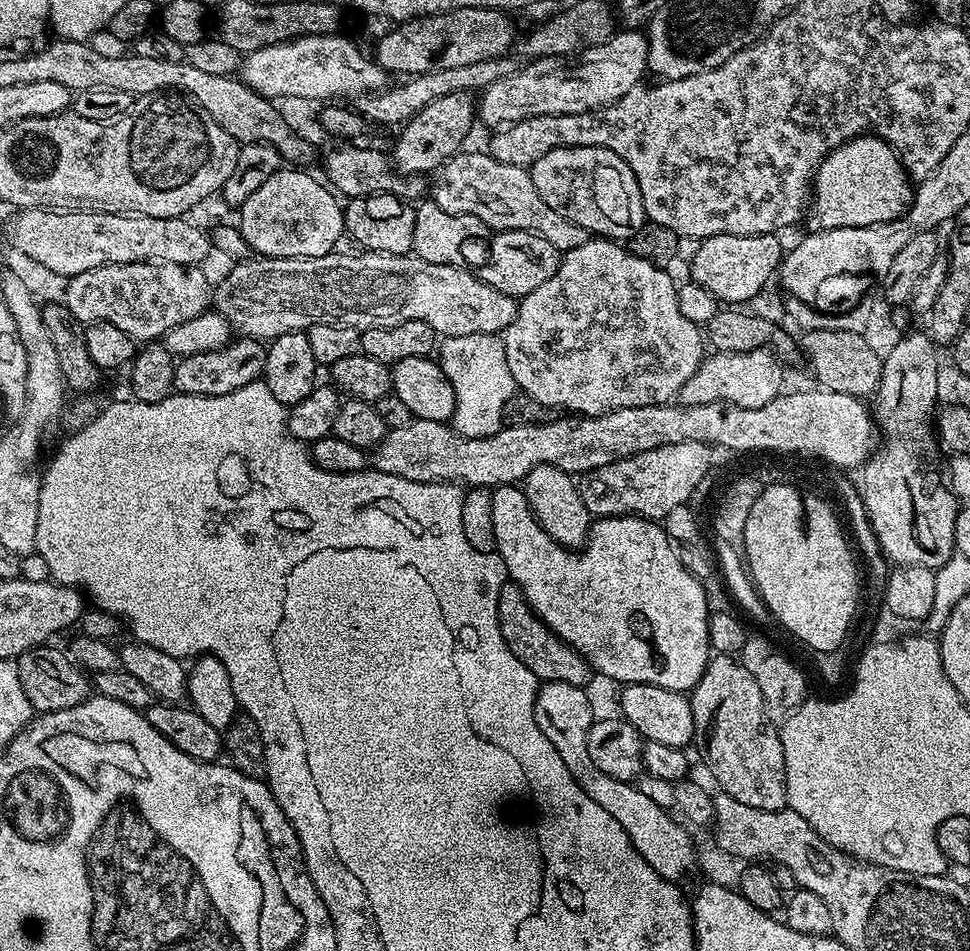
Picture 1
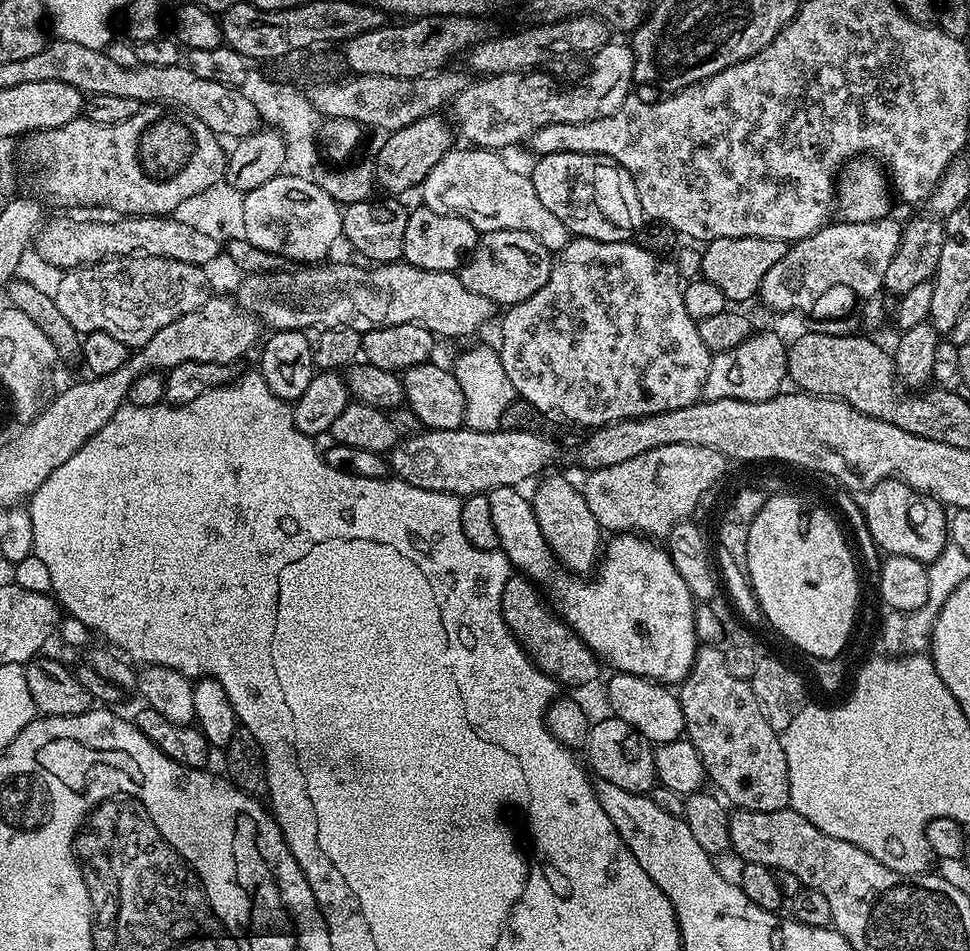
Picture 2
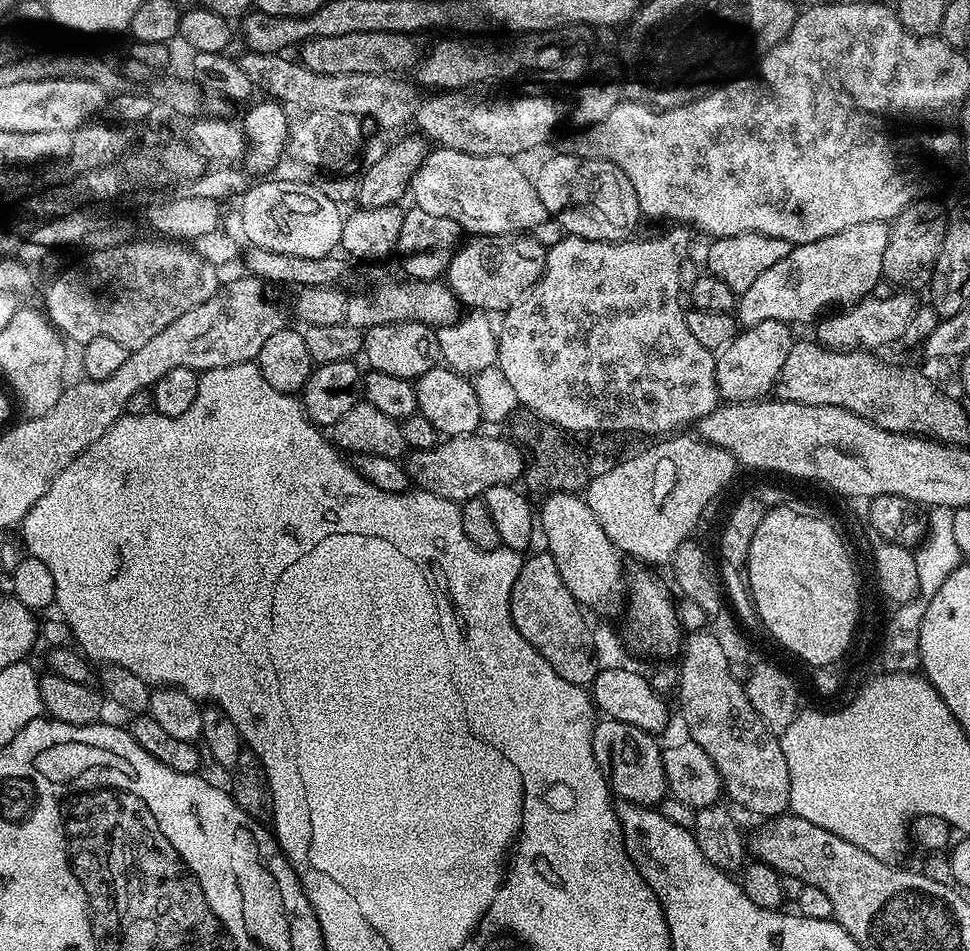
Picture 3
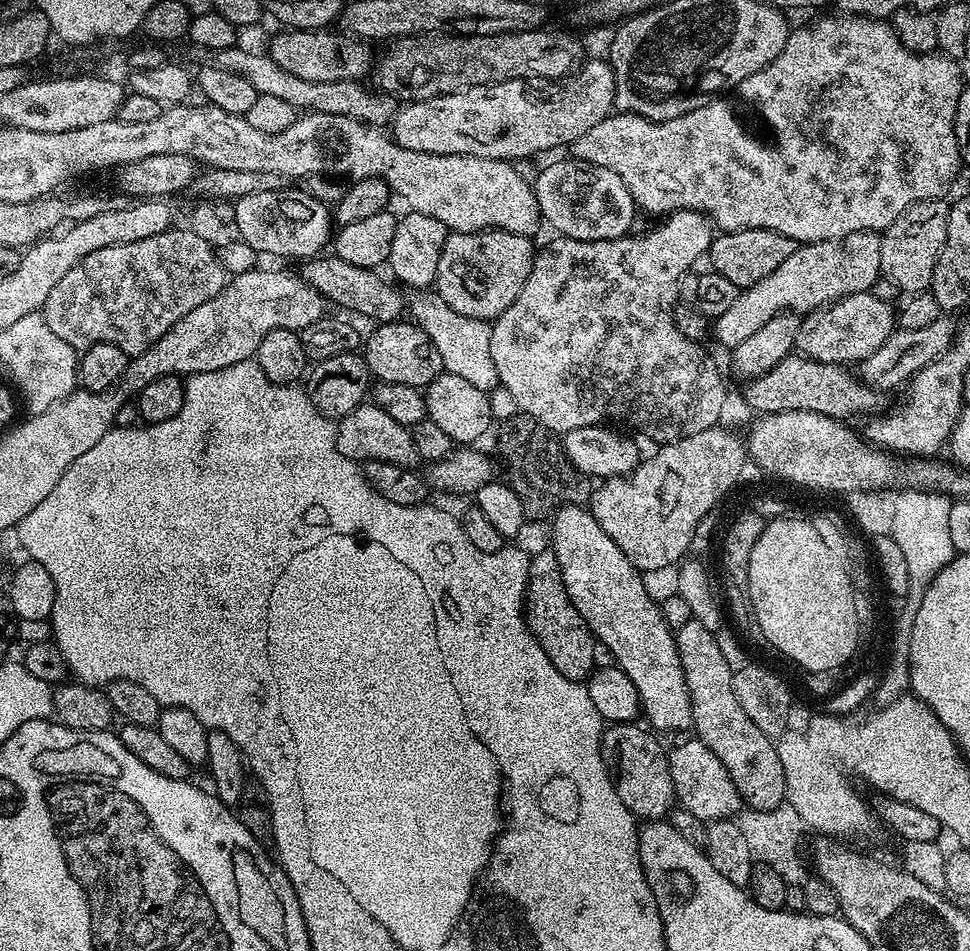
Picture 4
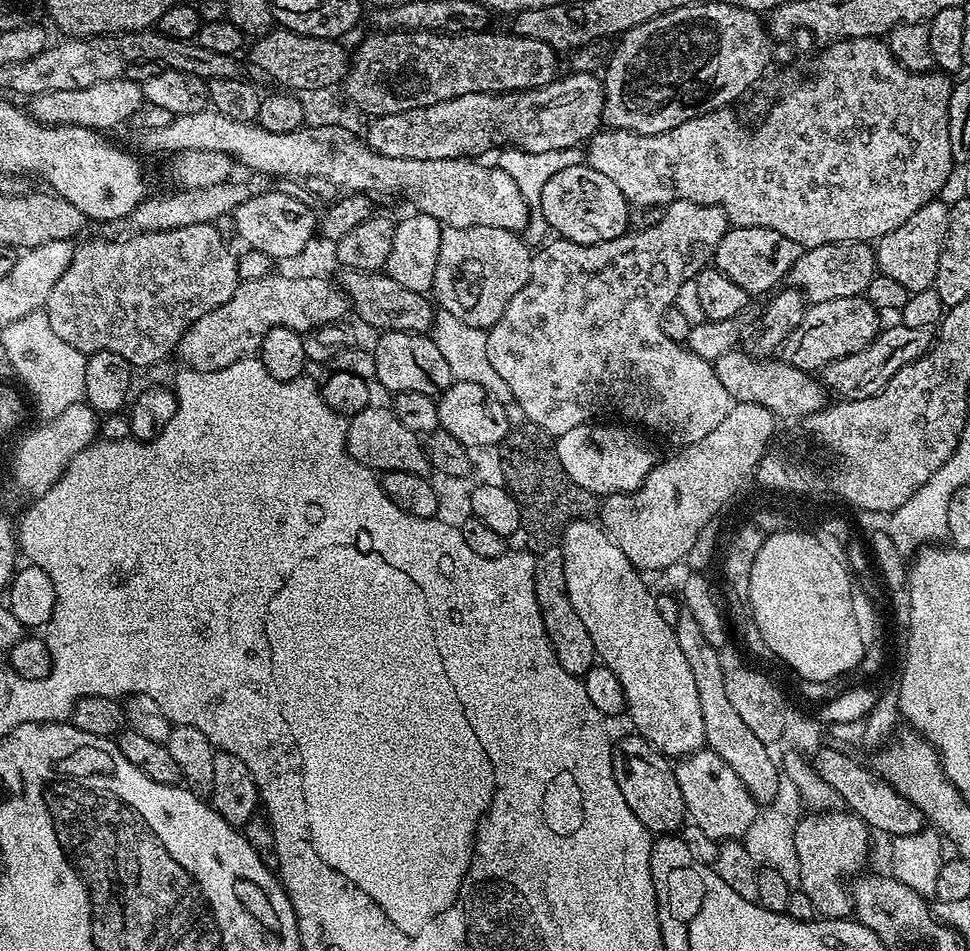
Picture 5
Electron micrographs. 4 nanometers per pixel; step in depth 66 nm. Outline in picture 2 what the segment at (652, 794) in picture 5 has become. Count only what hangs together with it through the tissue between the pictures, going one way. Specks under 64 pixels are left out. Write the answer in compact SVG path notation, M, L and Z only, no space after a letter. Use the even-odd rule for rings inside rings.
M611 714L605 715L605 720L600 720L591 725L588 730L586 749L588 760L586 764L599 779L614 782L614 786L622 786L622 790L631 792L651 793L657 787L656 778L656 753L648 739L638 734L634 726L622 722Z

